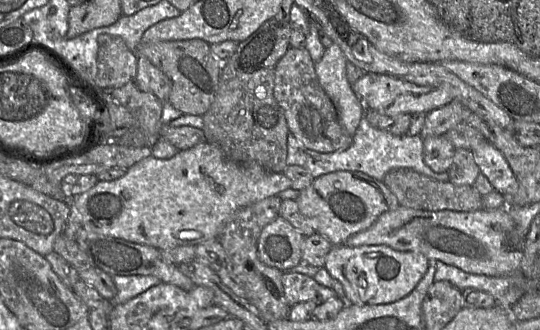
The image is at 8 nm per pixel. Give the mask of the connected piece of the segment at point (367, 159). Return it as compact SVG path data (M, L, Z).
M365 116L362 117L351 146L343 151L319 153L307 149L289 132L287 138L287 166L297 165L306 169L316 179L322 175L337 172L362 172L376 180L383 181L385 175L398 168L409 168L436 180L448 181L447 172L433 172L423 160L424 140L420 135L392 135L370 125Z

